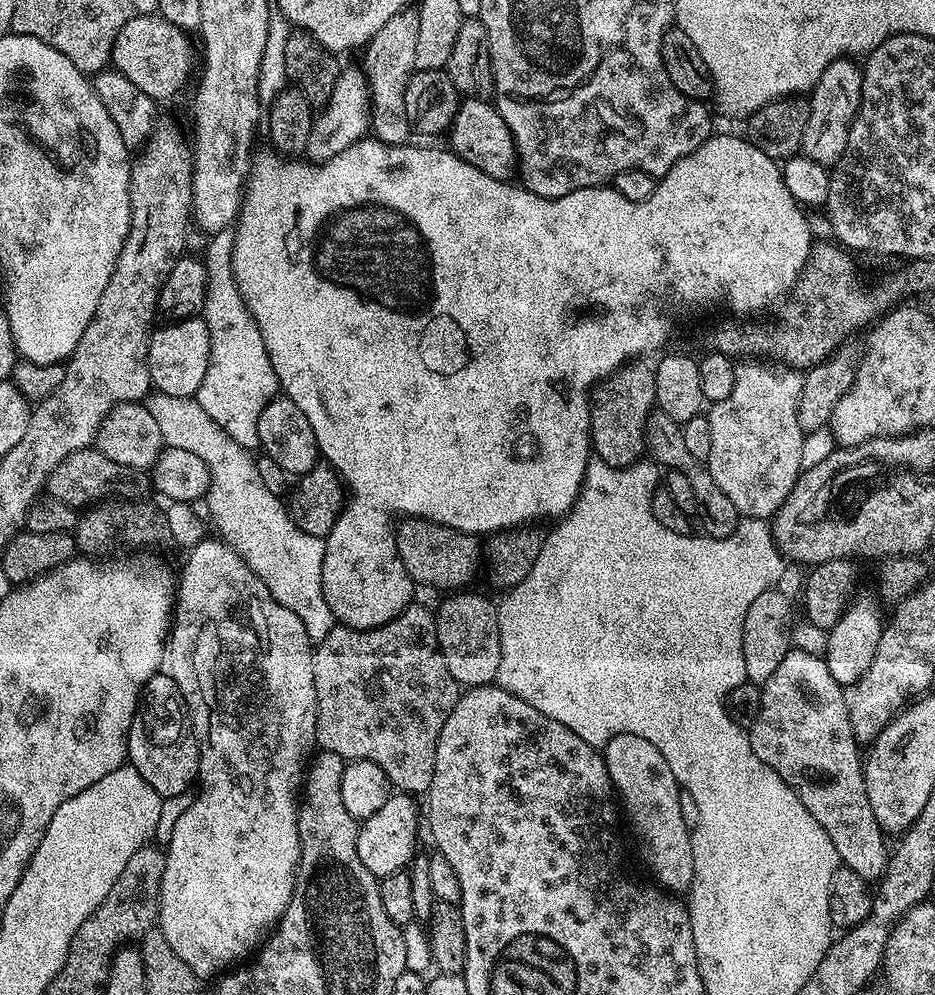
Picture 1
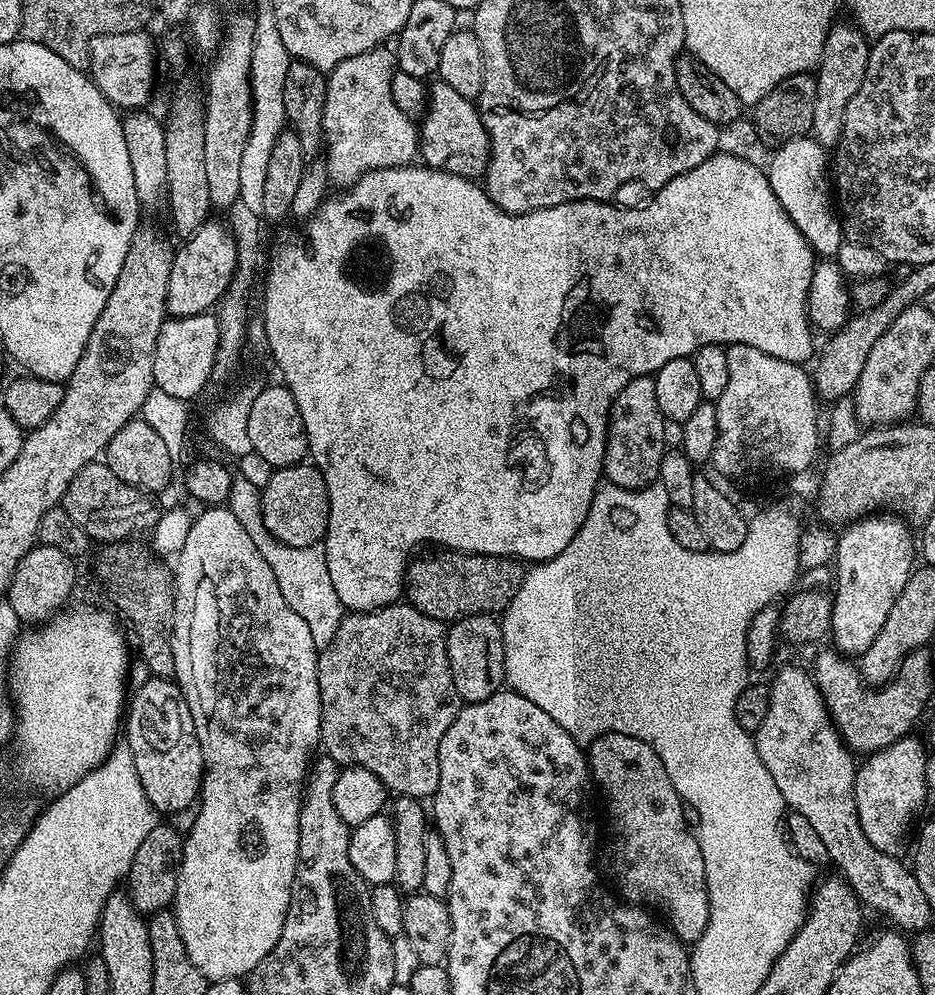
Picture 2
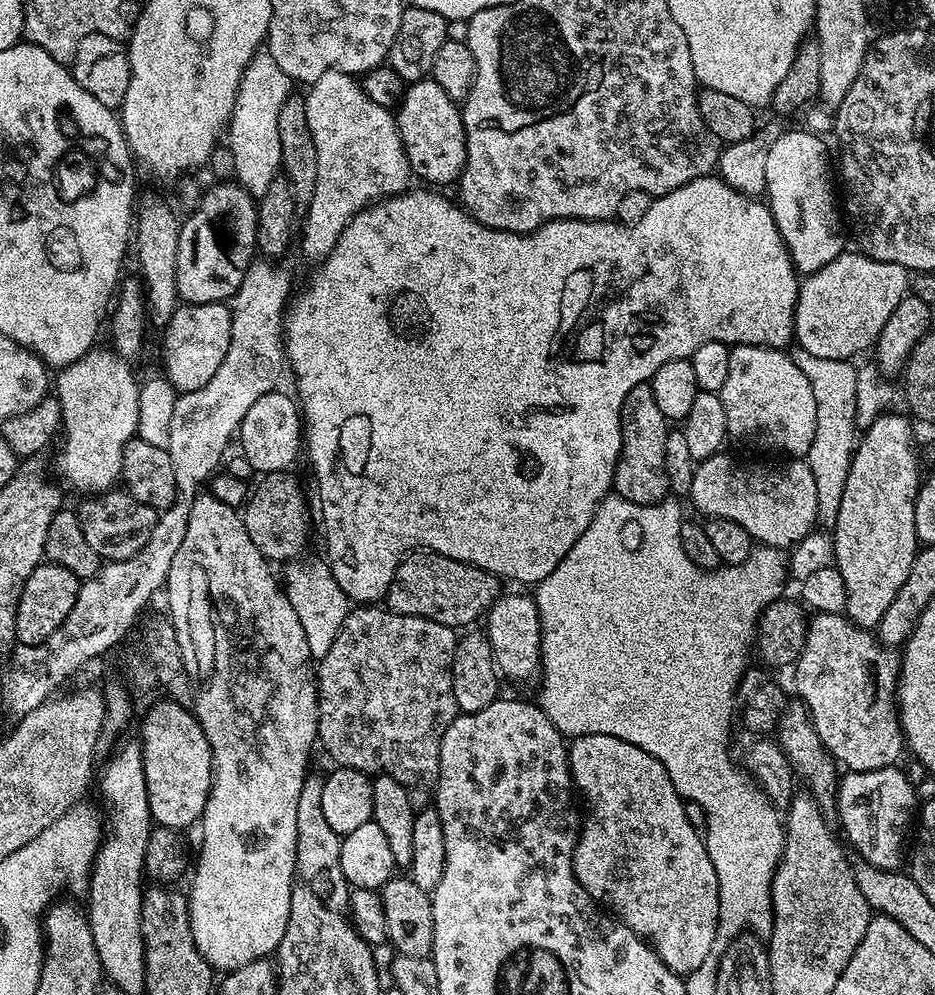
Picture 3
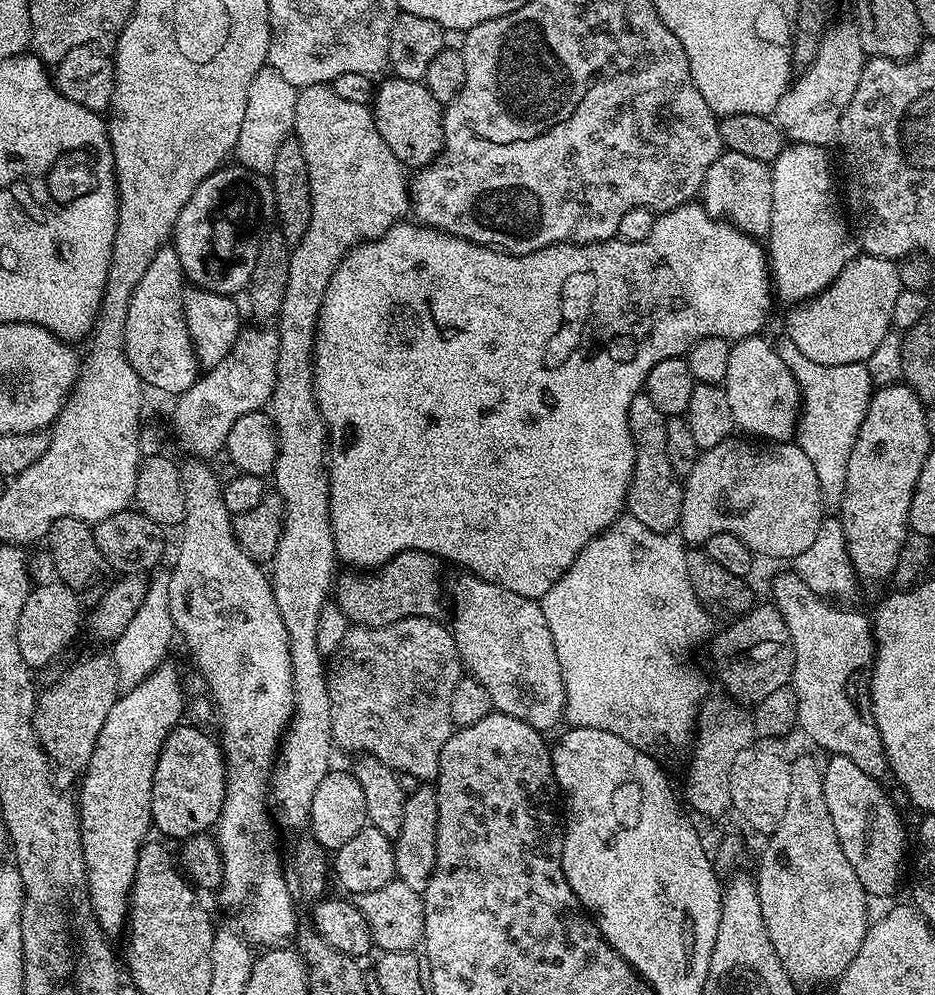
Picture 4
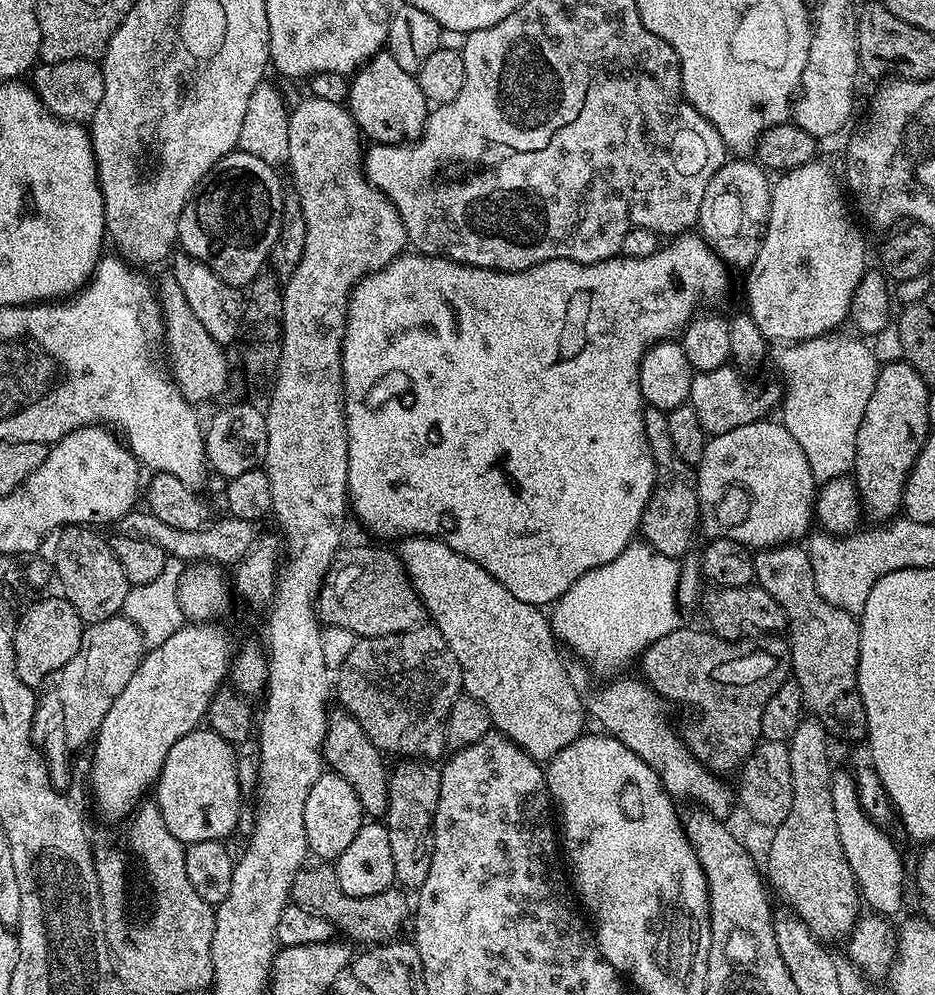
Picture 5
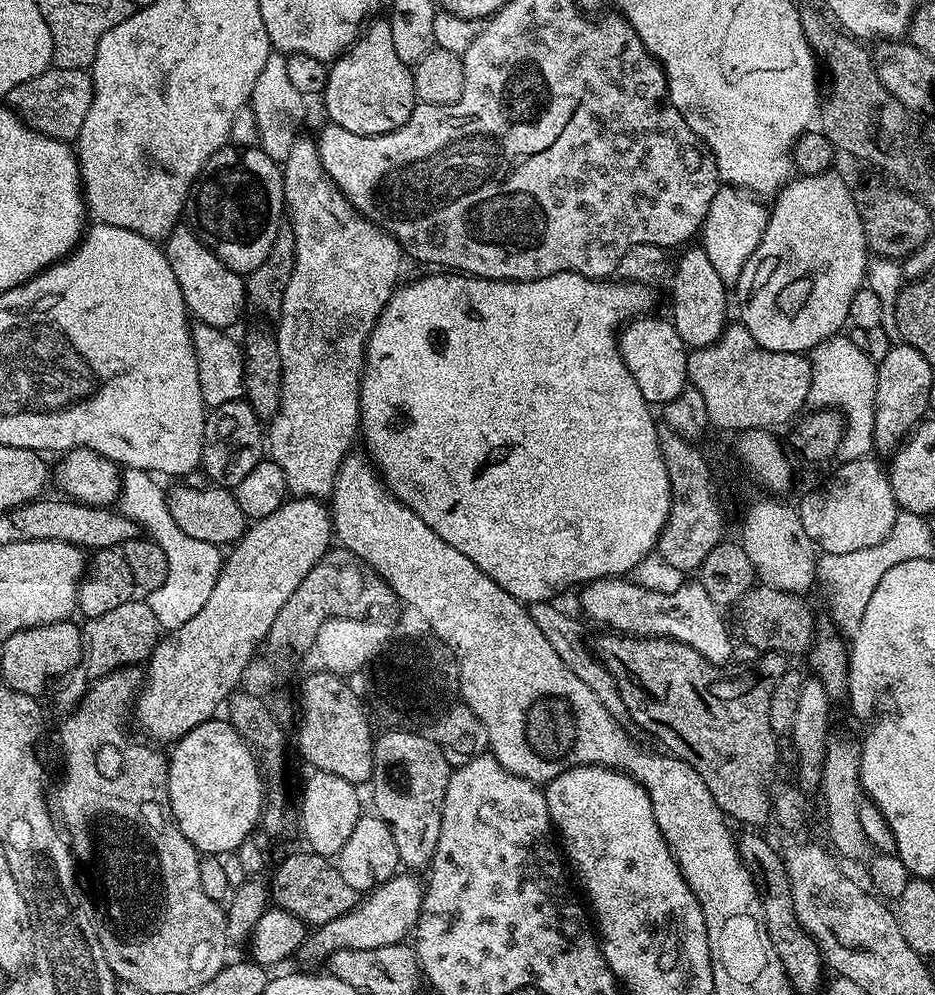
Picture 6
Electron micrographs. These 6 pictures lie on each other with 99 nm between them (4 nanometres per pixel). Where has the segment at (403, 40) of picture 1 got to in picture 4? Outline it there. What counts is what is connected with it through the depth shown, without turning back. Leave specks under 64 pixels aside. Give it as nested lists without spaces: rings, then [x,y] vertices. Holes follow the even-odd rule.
[[[315,84],[309,88],[301,88],[297,91],[296,109],[294,110],[292,127],[294,129],[294,137],[296,141],[300,143],[302,148],[302,155],[306,157],[308,181],[310,182],[310,206],[312,209],[310,210],[310,226],[306,230],[306,234],[302,240],[296,243],[291,249],[291,256],[289,258],[289,278],[286,281],[285,297],[282,298],[282,306],[278,315],[280,349],[278,350],[278,366],[276,367],[276,385],[272,391],[272,398],[270,401],[270,417],[275,428],[277,442],[276,461],[273,464],[270,476],[271,479],[276,479],[276,488],[274,488],[275,495],[279,496],[280,499],[284,501],[284,525],[282,526],[282,534],[278,538],[278,550],[273,554],[270,561],[270,567],[272,567],[272,572],[270,571],[270,579],[272,582],[274,602],[278,608],[278,614],[282,616],[282,626],[286,626],[288,649],[290,650],[290,666],[292,667],[292,685],[296,691],[296,703],[292,705],[292,721],[288,724],[287,732],[284,733],[284,738],[280,745],[275,765],[272,769],[270,800],[274,805],[275,811],[276,808],[280,811],[281,822],[288,828],[296,828],[300,823],[303,825],[305,821],[307,821],[308,815],[310,814],[310,802],[314,802],[314,790],[318,786],[318,782],[322,782],[322,778],[326,778],[326,774],[330,771],[328,755],[330,755],[331,752],[334,752],[332,731],[330,730],[328,673],[326,671],[325,657],[321,656],[320,651],[318,650],[317,628],[320,611],[326,606],[327,600],[324,599],[326,599],[327,596],[329,599],[330,593],[334,588],[334,577],[337,575],[336,564],[338,565],[338,557],[336,554],[336,547],[334,546],[334,534],[332,533],[332,523],[330,522],[330,498],[328,497],[328,469],[326,467],[328,427],[324,425],[324,419],[318,410],[318,402],[316,401],[314,386],[312,385],[312,353],[316,346],[316,323],[320,317],[320,307],[324,301],[326,286],[330,282],[334,270],[338,270],[338,266],[344,261],[345,256],[348,255],[348,251],[350,251],[351,248],[356,247],[358,244],[363,244],[366,240],[376,240],[382,234],[386,234],[386,230],[390,230],[395,224],[401,223],[410,212],[410,180],[406,175],[406,169],[404,165],[400,163],[398,158],[394,158],[394,150],[390,150],[390,146],[386,146],[386,142],[382,142],[382,134],[378,134],[378,126],[376,125],[376,120],[372,117],[372,110],[369,105],[359,104],[358,102],[349,102],[347,98],[338,98],[338,94],[334,94],[334,90],[328,84]]]

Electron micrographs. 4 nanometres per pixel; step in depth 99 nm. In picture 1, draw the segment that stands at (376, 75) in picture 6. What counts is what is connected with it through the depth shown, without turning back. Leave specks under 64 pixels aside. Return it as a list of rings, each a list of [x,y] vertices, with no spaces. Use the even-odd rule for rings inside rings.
[[[464,98],[460,108],[452,120],[452,127],[446,133],[450,151],[462,162],[482,170],[482,174],[490,174],[490,178],[507,181],[508,176],[517,171],[516,143],[502,118],[498,114],[495,103],[484,98]]]

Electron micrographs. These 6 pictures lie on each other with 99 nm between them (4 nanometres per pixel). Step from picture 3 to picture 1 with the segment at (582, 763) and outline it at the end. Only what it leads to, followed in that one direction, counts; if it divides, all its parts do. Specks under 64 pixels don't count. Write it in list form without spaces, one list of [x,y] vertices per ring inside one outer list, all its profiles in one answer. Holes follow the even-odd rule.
[[[618,734],[610,738],[602,749],[602,755],[615,795],[622,805],[623,815],[624,812],[628,815],[628,820],[632,823],[632,832],[640,843],[640,856],[644,859],[645,866],[652,871],[651,879],[669,893],[687,893],[692,887],[694,878],[692,834],[689,821],[688,824],[684,821],[684,808],[680,805],[680,796],[682,800],[680,783],[674,778],[674,774],[670,774],[666,758],[662,758],[662,754],[658,754],[658,749],[651,742],[646,742],[646,738],[638,738],[634,734]]]

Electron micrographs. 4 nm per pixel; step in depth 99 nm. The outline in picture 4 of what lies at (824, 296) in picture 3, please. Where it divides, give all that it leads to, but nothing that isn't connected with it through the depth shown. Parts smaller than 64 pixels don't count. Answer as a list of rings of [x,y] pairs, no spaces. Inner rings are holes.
[[[857,255],[827,289],[789,309],[785,337],[815,364],[865,363],[891,331],[894,305],[902,291],[899,265],[895,261]]]

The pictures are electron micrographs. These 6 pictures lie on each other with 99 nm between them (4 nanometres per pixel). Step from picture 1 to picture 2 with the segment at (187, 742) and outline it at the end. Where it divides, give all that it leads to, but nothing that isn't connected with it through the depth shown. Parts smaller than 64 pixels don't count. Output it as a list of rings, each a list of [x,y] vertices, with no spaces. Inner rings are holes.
[[[152,676],[135,691],[133,696],[131,693],[126,706],[126,743],[130,746],[130,754],[134,754],[134,770],[138,770],[142,790],[146,790],[146,798],[150,798],[157,813],[184,812],[188,807],[191,809],[197,803],[200,785],[204,783],[204,759],[202,746],[194,730],[194,718],[190,714],[190,706],[179,684],[172,678]]]

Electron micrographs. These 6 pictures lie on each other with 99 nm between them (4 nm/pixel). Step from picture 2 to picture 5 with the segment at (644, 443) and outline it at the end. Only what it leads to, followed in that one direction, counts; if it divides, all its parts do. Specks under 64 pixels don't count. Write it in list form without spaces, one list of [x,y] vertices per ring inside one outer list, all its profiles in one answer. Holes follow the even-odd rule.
[[[645,407],[644,425],[646,438],[650,442],[650,450],[656,463],[656,489],[652,491],[652,496],[640,519],[639,535],[654,550],[680,558],[693,547],[692,539],[698,536],[700,527],[696,477],[690,465],[676,456],[674,442],[670,442],[668,413],[657,408]]]

